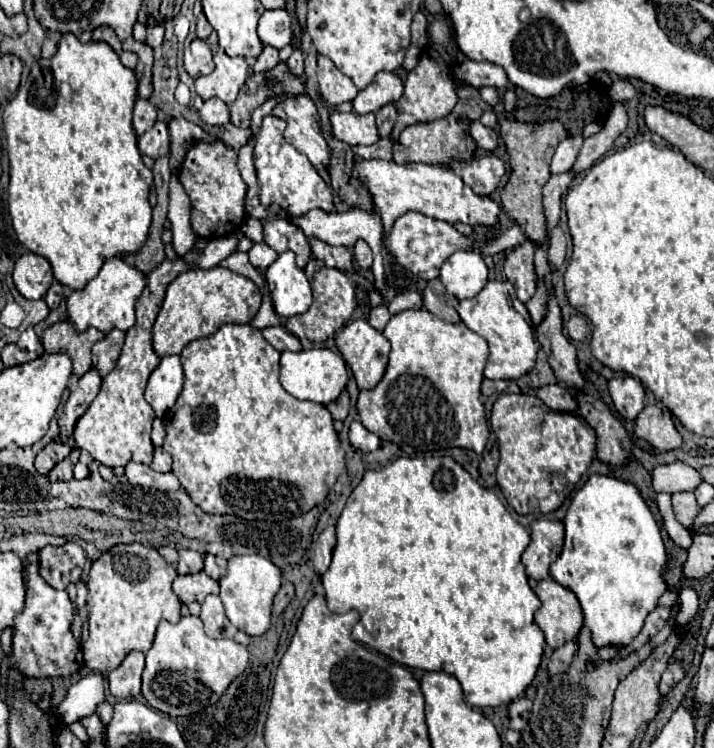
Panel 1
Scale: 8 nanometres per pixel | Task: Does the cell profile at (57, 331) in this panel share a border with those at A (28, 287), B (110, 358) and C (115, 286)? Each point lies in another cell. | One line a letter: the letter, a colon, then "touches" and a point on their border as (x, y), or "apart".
A: apart
B: touches (91, 349)
C: touches (84, 329)

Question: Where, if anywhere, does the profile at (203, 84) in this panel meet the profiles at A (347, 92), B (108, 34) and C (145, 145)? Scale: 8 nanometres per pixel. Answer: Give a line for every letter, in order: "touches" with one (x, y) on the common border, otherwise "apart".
A: apart
B: apart
C: apart

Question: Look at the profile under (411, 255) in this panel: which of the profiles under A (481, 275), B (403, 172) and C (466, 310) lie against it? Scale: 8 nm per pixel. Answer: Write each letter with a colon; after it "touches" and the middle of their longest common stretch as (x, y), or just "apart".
A: touches (449, 256)
B: touches (421, 213)
C: apart

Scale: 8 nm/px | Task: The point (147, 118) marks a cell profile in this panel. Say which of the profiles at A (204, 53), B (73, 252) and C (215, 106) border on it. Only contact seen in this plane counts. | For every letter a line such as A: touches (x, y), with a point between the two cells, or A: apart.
A: apart
B: touches (132, 117)
C: apart

